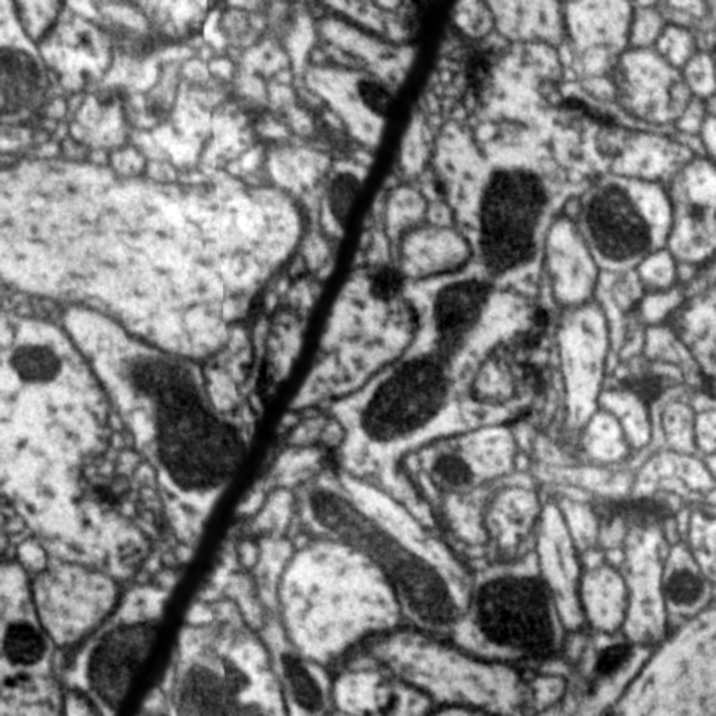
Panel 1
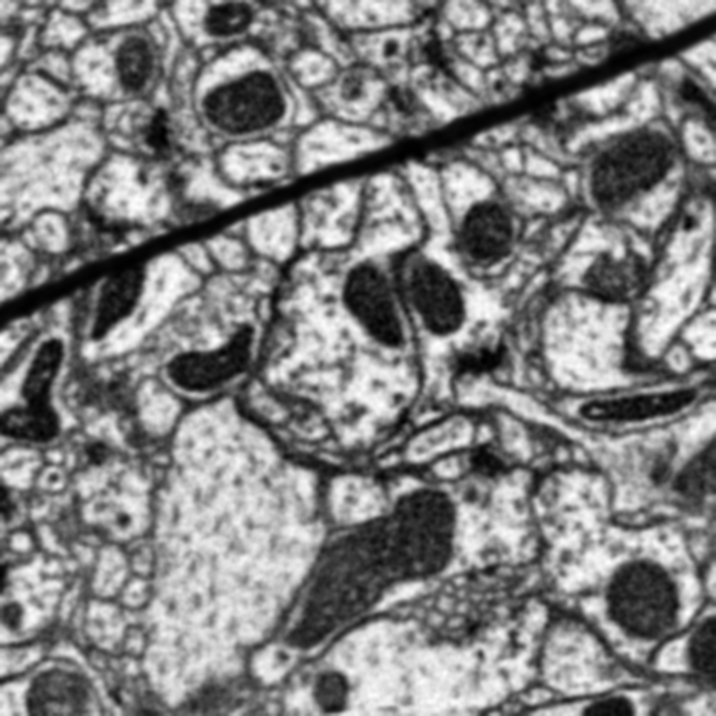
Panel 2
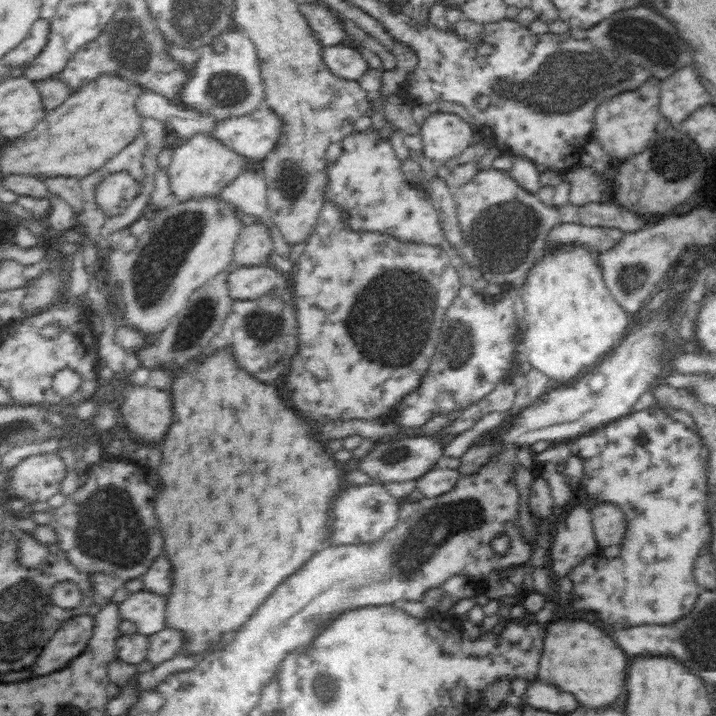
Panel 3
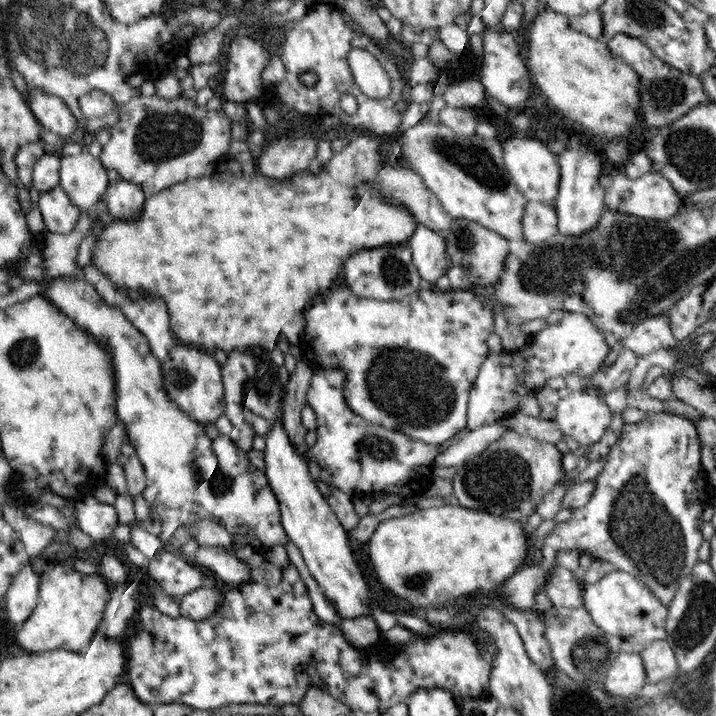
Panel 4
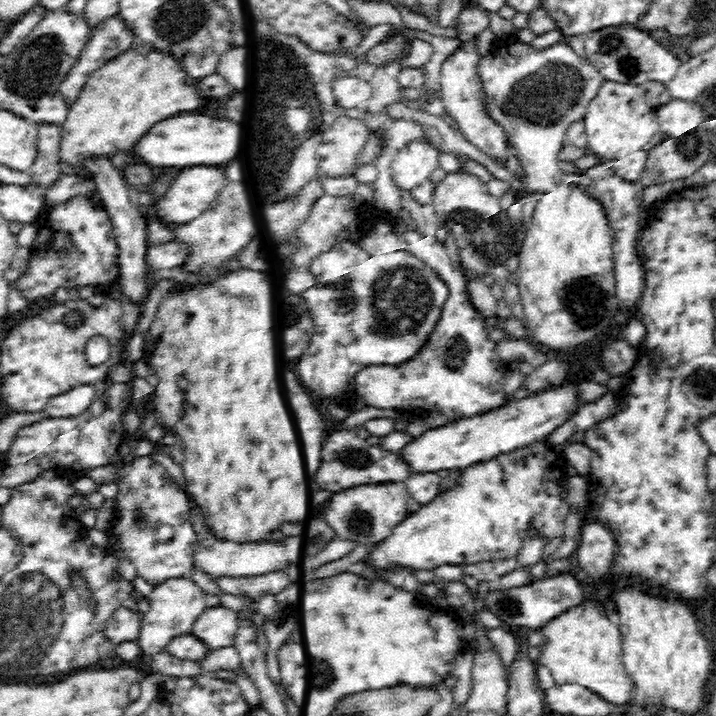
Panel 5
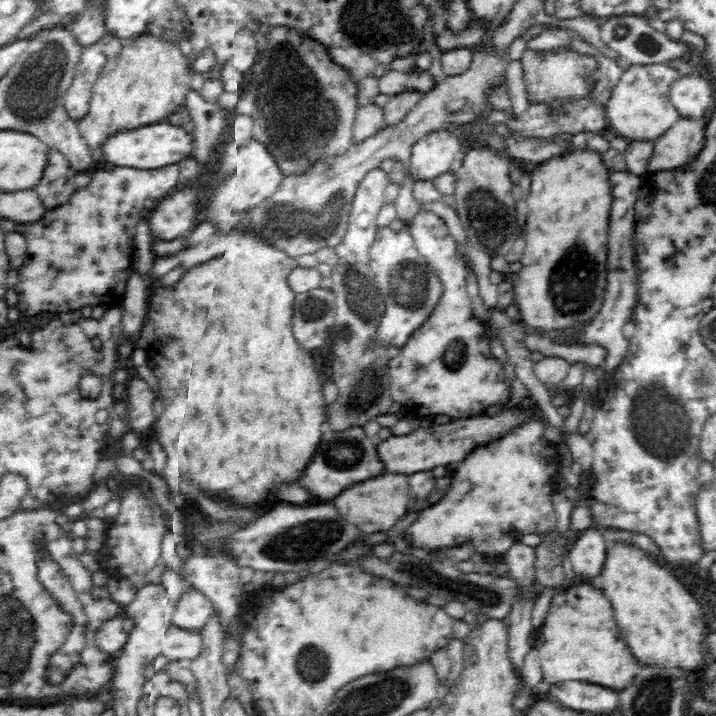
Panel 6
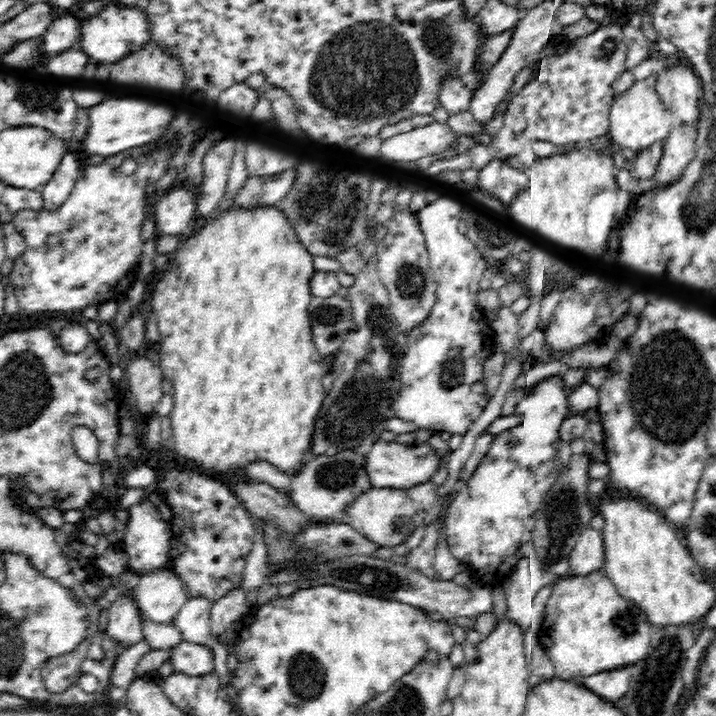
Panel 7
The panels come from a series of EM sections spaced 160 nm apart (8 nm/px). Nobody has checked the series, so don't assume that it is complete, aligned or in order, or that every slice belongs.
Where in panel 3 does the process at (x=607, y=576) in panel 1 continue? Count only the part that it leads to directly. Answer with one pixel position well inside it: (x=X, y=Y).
(x=623, y=125)

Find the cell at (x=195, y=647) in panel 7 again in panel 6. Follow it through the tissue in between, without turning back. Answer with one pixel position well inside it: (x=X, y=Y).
(x=176, y=644)

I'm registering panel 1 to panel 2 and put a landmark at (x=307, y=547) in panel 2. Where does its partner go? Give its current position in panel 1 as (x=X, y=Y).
(x=183, y=335)

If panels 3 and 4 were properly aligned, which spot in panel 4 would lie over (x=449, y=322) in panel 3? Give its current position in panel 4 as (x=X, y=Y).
(x=406, y=437)

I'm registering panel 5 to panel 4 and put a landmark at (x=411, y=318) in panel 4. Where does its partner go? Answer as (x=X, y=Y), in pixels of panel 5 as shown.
(x=320, y=304)

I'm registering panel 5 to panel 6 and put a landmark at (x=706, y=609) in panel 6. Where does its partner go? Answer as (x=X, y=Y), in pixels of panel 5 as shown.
(x=710, y=615)

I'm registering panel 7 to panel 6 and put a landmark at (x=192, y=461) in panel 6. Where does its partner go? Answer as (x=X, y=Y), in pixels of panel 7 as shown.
(x=193, y=475)

